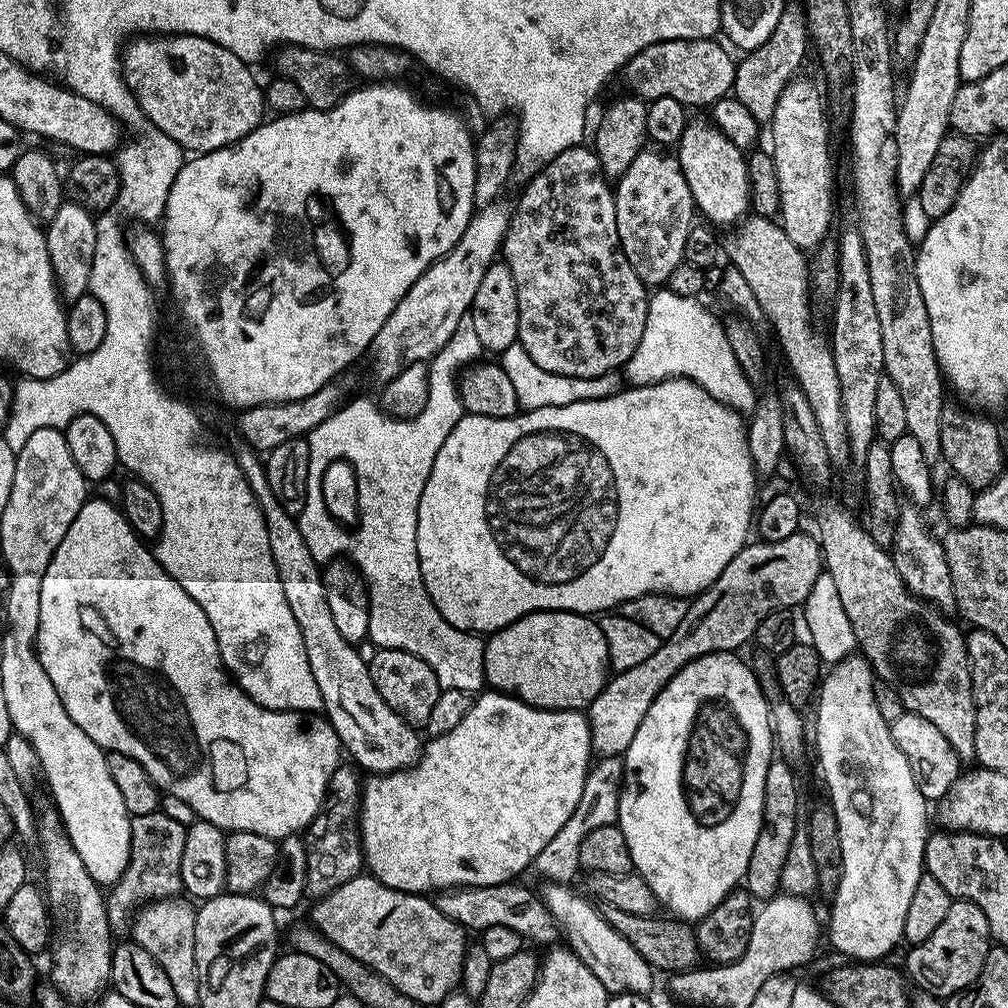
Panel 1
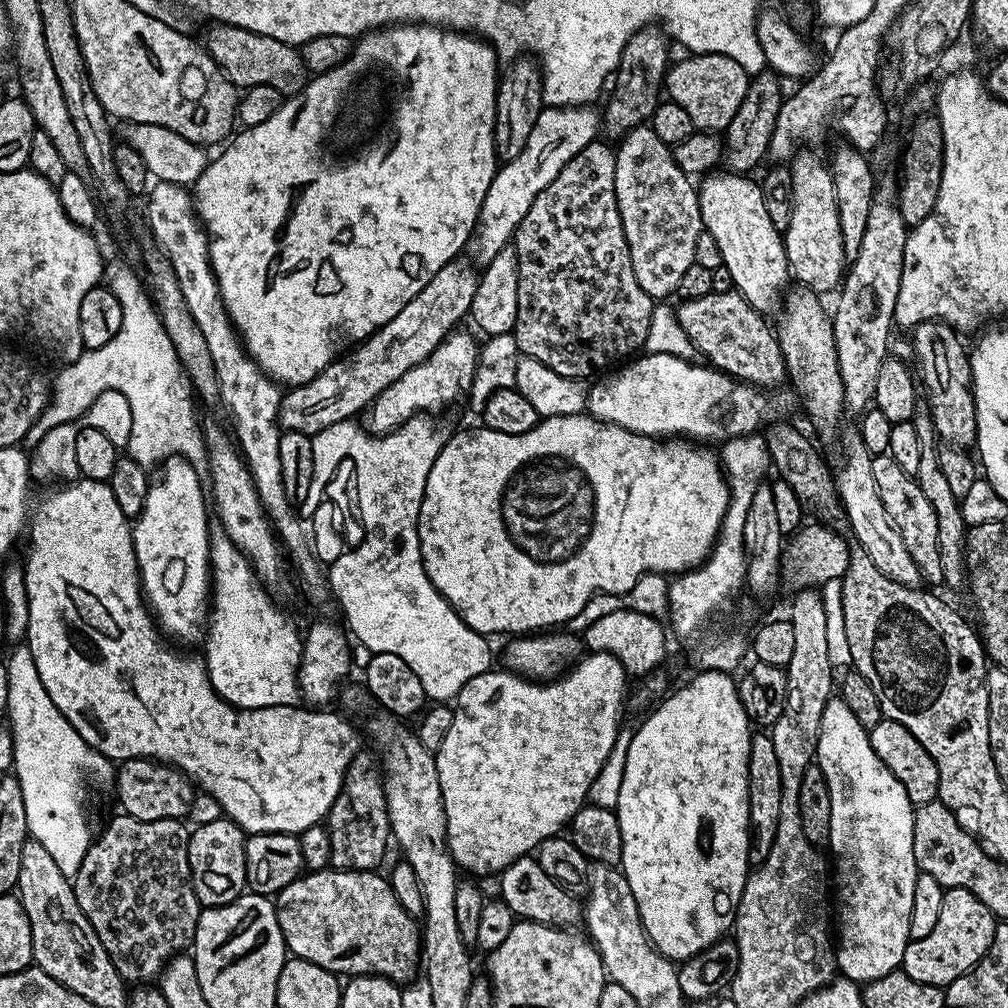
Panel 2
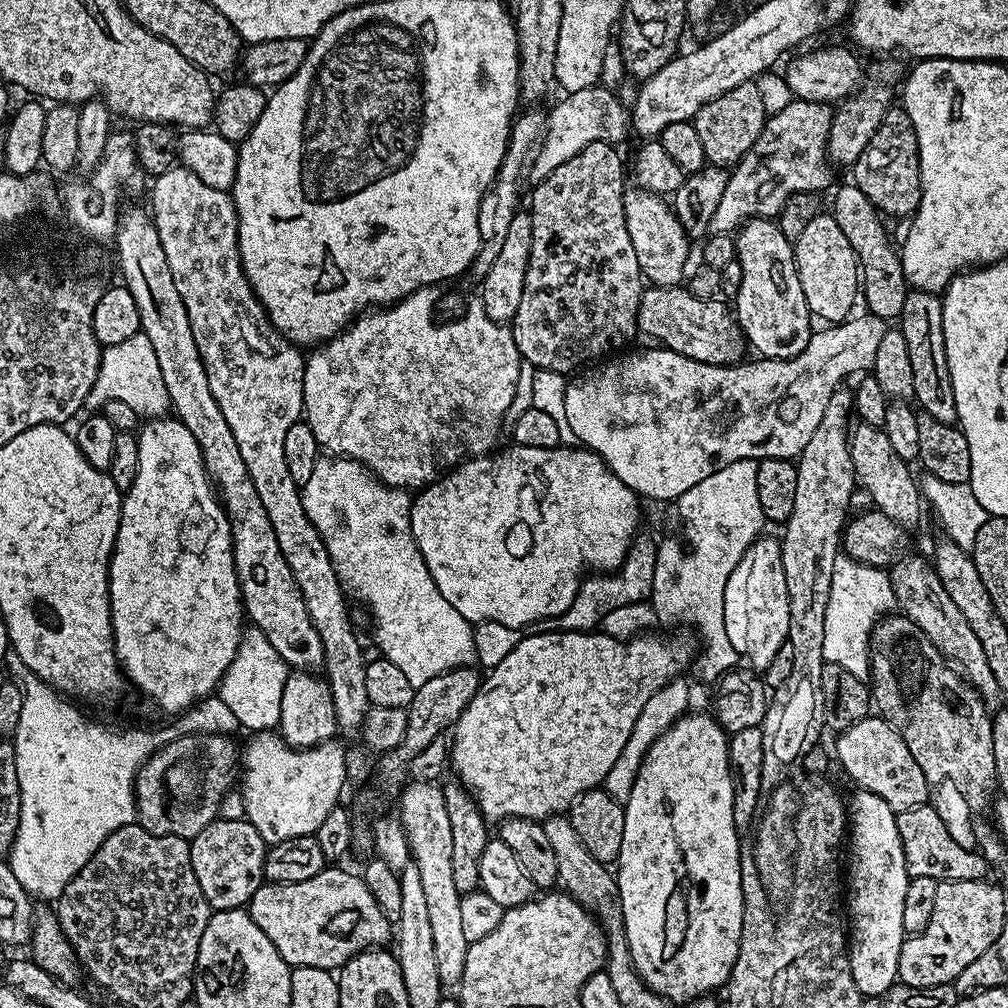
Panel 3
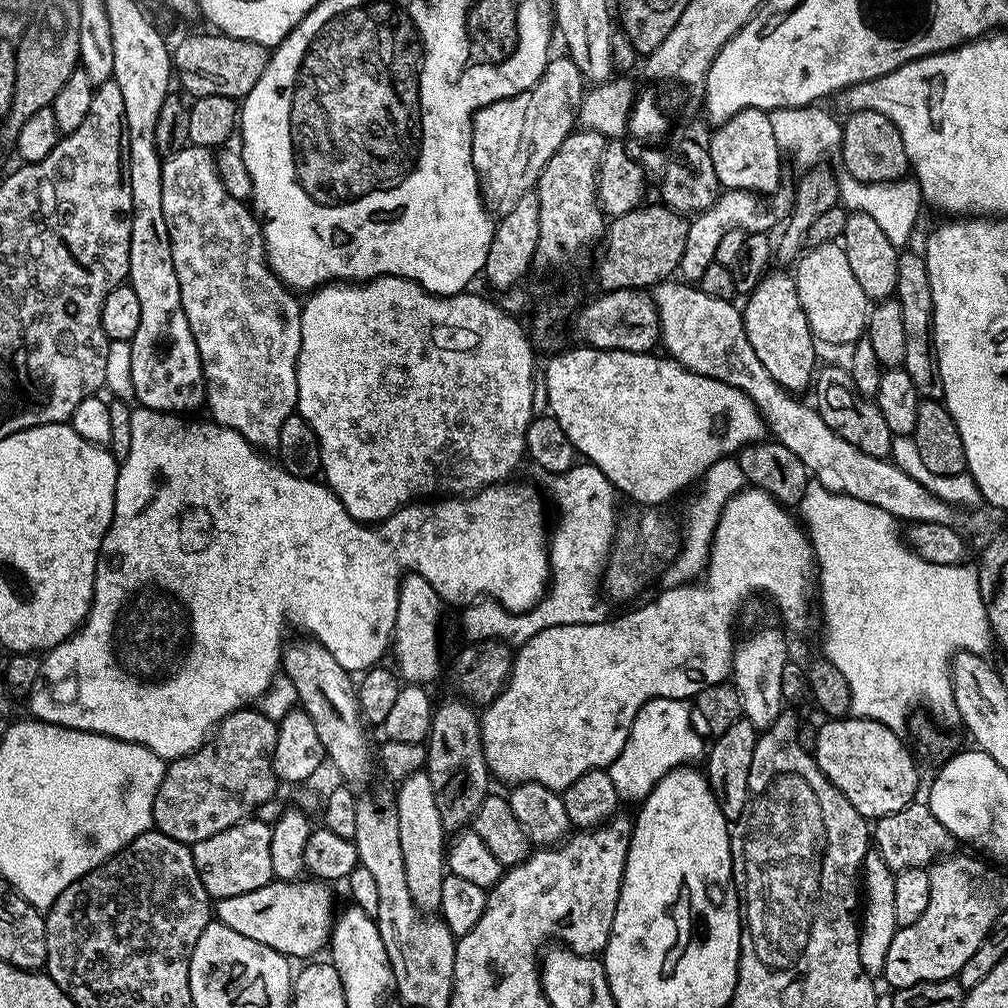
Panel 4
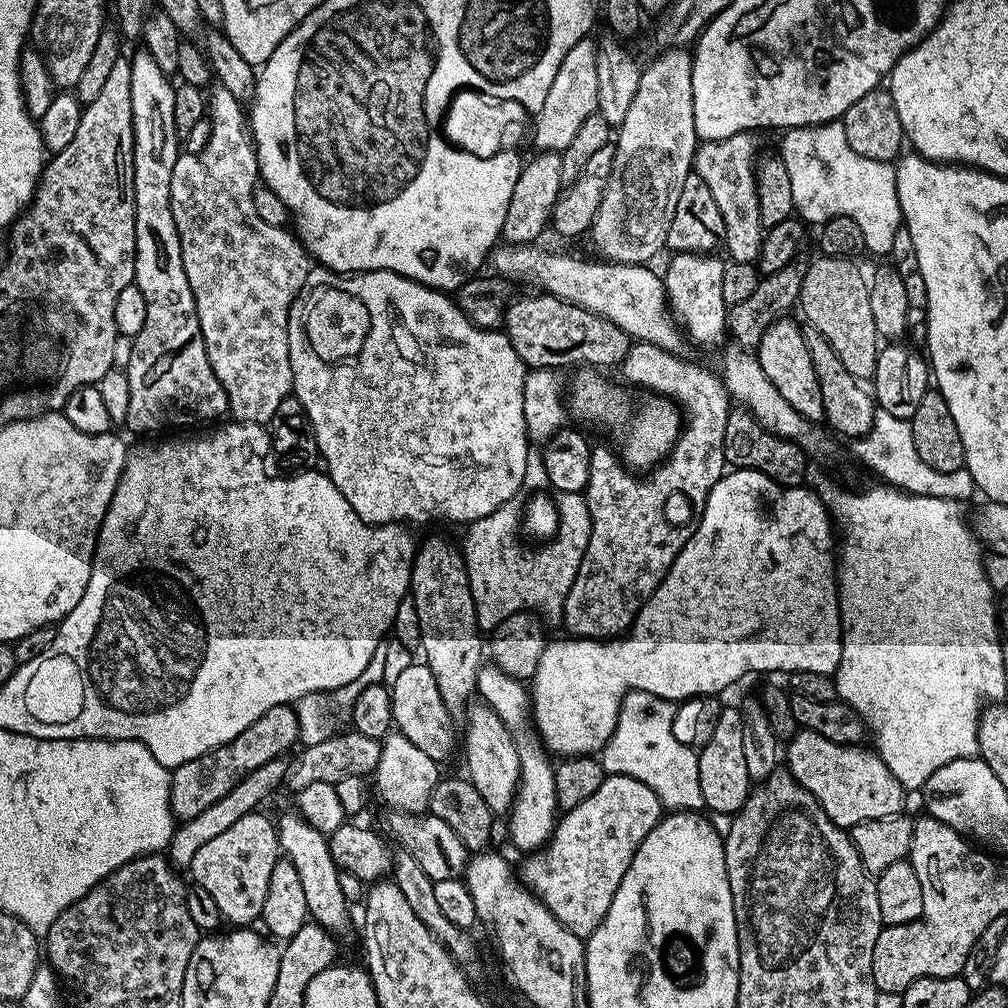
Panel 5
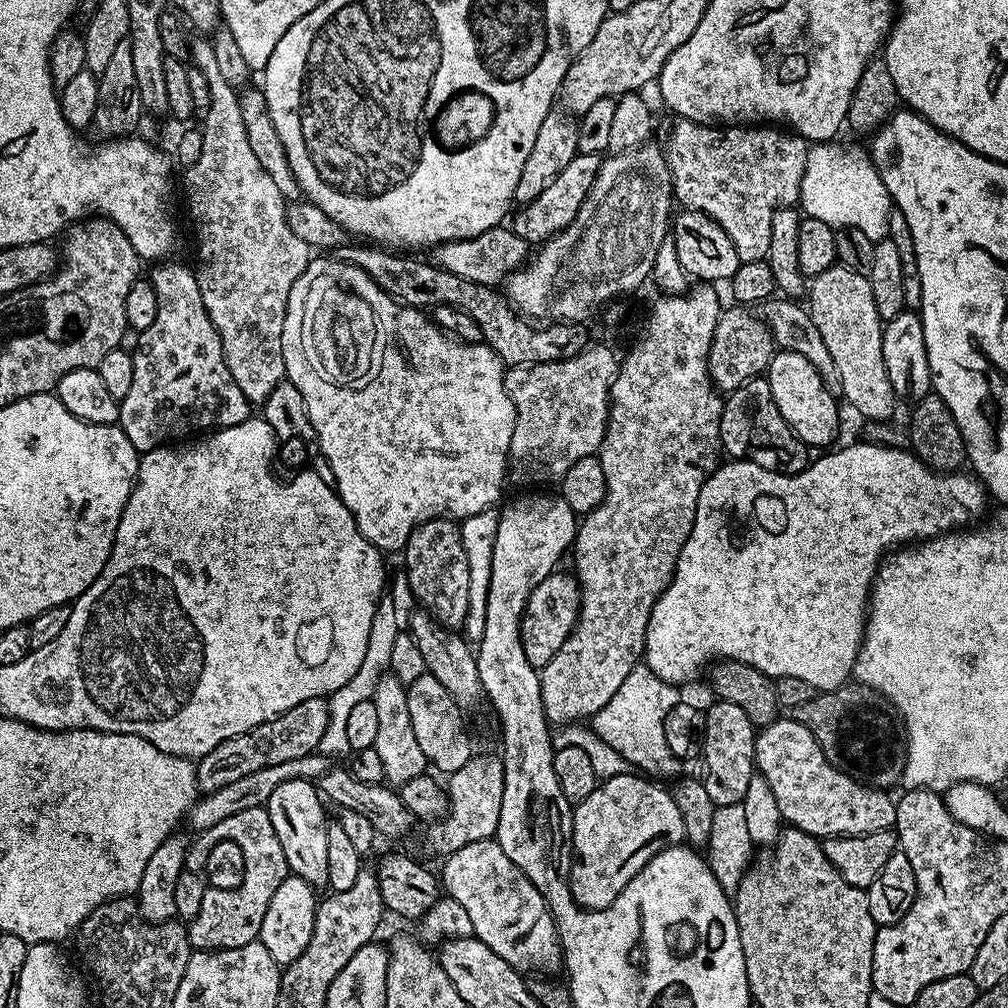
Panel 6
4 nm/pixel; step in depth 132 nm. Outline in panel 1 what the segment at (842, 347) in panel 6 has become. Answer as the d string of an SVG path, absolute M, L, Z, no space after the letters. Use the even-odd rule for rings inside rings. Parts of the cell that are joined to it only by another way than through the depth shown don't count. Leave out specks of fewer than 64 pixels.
M803 78L791 80L786 86L786 90L782 90L780 104L774 110L770 121L770 127L772 127L772 148L770 147L770 155L776 167L776 173L778 174L778 190L780 191L778 220L784 232L790 238L790 242L794 242L794 246L798 246L801 250L815 250L819 248L821 244L825 243L827 236L824 235L827 234L828 227L832 224L832 156L828 153L828 126L824 122L824 110L820 102L820 94L822 98L821 89L816 89L808 80L803 80Z

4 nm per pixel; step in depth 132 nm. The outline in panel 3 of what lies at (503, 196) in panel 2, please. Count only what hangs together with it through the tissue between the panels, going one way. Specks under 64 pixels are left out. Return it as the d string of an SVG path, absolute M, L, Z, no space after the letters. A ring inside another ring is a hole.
M599 84L586 90L569 92L562 96L563 99L551 112L549 110L545 119L543 142L528 168L531 183L540 183L590 142L606 142L614 146L623 138L628 130L627 109L618 96L616 98L604 87Z

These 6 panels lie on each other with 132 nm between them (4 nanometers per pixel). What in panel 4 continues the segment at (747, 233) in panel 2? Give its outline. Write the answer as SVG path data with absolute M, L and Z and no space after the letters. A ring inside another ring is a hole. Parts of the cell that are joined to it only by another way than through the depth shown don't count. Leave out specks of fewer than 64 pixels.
M772 270L765 274L757 282L756 289L746 297L745 304L748 305L742 308L744 329L750 346L754 346L754 354L758 354L758 362L770 370L770 378L787 392L800 394L807 384L809 387L813 383L818 344L806 322L802 302L798 302L795 279L784 273L787 271L778 271L782 272Z

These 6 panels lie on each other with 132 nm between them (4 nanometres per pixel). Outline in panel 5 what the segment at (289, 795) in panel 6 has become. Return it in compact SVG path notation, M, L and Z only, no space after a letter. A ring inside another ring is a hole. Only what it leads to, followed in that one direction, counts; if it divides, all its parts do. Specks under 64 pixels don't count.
M291 810L278 820L278 835L281 853L292 861L302 881L302 891L306 894L309 917L322 925L327 932L340 934L348 924L348 899L342 894L341 871L330 854L328 836L310 826L296 810Z

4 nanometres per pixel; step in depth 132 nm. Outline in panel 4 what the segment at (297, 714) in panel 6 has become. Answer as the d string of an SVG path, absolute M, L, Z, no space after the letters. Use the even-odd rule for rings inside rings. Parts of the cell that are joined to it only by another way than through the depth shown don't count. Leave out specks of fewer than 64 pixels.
M252 706L232 712L221 720L214 741L185 756L179 756L164 769L162 786L154 798L152 822L155 831L178 842L194 845L253 815L256 807L275 797L278 781L272 774L272 755L278 742L277 721Z

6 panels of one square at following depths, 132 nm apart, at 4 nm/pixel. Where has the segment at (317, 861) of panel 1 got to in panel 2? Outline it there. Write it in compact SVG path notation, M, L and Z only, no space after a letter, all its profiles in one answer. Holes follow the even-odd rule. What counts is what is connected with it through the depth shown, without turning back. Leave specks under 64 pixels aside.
M367 750L357 752L344 775L338 798L326 817L330 834L330 865L341 872L371 872L379 869L388 852L392 827L388 821L384 773L379 759Z

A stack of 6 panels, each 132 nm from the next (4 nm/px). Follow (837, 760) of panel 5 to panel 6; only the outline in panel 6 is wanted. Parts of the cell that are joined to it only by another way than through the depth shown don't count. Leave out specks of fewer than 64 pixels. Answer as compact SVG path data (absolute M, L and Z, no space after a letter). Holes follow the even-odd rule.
M778 718L773 724L763 725L756 733L756 766L759 775L766 778L770 790L774 790L774 802L778 802L781 821L785 825L802 830L817 838L830 836L861 836L867 832L891 829L896 823L896 800L887 791L870 788L838 770L822 754L822 746L797 720Z

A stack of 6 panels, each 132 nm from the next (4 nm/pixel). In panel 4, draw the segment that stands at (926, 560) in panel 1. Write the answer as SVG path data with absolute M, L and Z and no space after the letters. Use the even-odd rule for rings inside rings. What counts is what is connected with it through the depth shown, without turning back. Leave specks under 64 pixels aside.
M847 367L822 368L814 376L814 389L816 388L814 407L822 422L826 422L826 426L830 426L830 430L834 430L838 438L846 438L850 446L859 446L871 456L887 457L891 453L894 437L876 403L856 391Z

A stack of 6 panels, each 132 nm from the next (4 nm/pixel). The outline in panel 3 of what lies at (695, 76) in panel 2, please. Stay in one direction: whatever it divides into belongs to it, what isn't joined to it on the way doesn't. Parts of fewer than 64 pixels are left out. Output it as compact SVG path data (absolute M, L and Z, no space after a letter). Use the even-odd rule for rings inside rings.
M748 81L742 86L736 86L720 95L718 99L704 103L698 110L692 123L697 131L698 139L701 141L704 157L709 165L734 166L741 157L752 148L754 142L758 140L758 135L762 132L767 120L767 112L762 103L762 96L758 91L755 81Z

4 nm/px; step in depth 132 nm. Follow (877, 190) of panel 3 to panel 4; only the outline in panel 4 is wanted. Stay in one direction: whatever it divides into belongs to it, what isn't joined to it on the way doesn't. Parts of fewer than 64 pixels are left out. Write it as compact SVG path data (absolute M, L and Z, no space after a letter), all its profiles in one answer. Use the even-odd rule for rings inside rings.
M862 110L851 113L843 121L842 135L838 156L844 159L843 171L867 184L891 184L893 180L903 180L910 169L906 158L906 146L902 142L902 134L898 134L898 126L886 118L886 114L874 110Z

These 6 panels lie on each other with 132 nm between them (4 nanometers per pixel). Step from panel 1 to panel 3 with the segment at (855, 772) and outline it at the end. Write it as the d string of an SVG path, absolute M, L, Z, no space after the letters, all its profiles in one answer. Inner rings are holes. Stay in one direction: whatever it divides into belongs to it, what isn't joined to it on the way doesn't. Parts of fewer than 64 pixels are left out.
M864 789L854 792L855 796L852 800L849 799L848 802L848 813L849 813L849 827L848 827L848 851L850 850L851 858L850 862L846 864L846 884L850 886L850 890L846 892L846 914L848 917L849 924L849 962L851 973L854 977L854 982L858 988L860 994L866 998L871 998L871 996L877 996L877 998L887 995L889 989L897 983L898 974L898 955L901 954L901 948L904 945L906 939L906 933L904 931L903 923L903 903L906 900L906 888L909 886L909 875L908 867L905 862L905 854L902 851L901 835L898 834L898 826L896 820L896 813L893 811L892 807L886 802L879 798L872 792L868 792Z

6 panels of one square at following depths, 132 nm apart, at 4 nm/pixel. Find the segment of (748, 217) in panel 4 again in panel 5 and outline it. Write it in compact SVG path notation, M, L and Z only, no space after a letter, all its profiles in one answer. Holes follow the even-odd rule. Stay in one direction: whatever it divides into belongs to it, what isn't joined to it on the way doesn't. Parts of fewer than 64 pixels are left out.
M677 252L671 257L673 260L669 262L668 269L663 269L662 272L664 290L668 293L668 302L673 313L686 329L687 335L689 332L694 339L701 340L704 344L716 344L726 336L726 305L722 298L722 270L725 261L718 257L719 255L703 252Z

